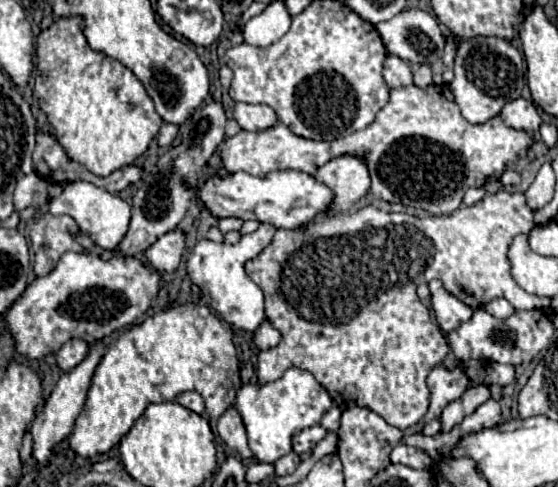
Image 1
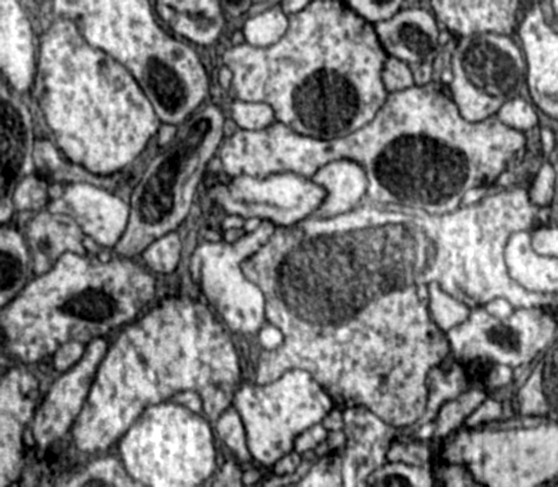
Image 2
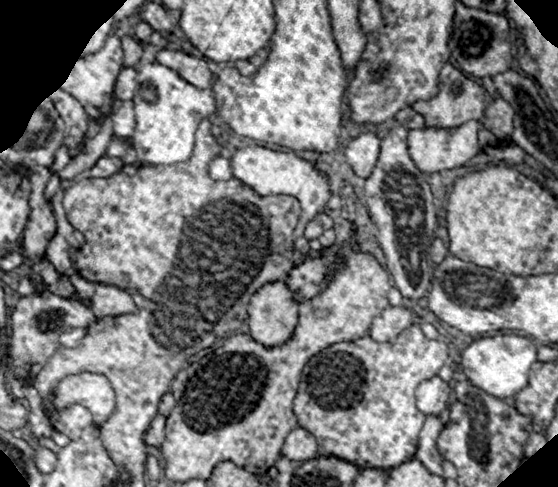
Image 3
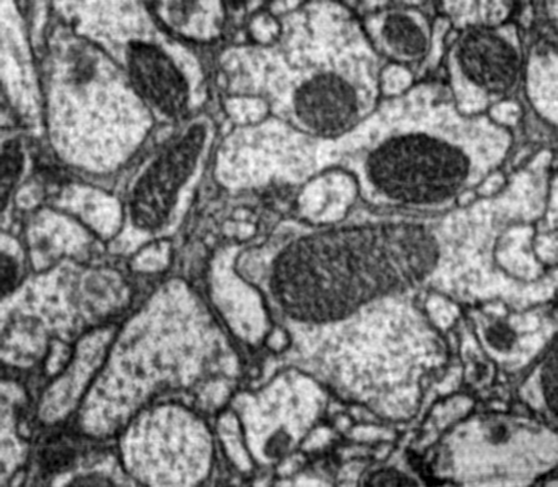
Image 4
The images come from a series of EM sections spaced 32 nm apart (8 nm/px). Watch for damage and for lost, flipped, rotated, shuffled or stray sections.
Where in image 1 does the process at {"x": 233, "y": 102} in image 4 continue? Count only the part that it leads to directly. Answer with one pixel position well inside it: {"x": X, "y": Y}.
{"x": 255, "y": 118}

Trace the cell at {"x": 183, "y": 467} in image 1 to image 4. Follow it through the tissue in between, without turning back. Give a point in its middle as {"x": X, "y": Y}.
{"x": 167, "y": 448}

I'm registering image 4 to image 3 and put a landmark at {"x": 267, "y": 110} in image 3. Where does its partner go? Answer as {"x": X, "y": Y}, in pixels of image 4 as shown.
{"x": 200, "y": 352}

